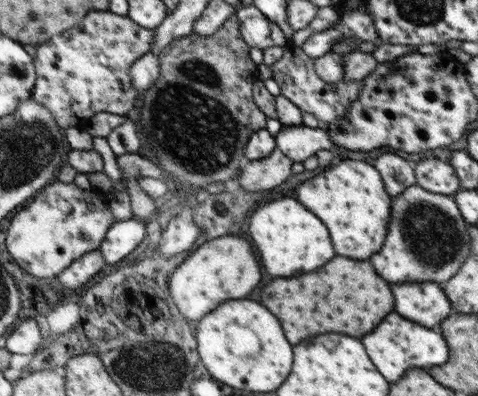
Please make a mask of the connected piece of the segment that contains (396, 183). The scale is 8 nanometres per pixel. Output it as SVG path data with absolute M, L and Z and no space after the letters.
M383 154L377 158L375 168L381 172L389 196L399 196L407 186L415 184L413 160L407 162L395 154Z

